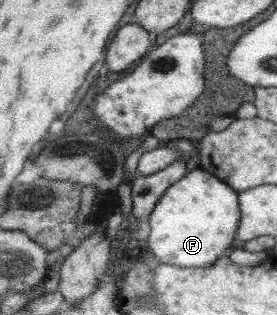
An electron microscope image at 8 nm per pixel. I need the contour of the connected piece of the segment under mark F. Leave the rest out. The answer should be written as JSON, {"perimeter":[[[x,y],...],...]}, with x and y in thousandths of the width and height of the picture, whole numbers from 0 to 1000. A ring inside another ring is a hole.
{"perimeter":[[[700,530],[635,571],[542,670],[531,787],[585,838],[700,851],[809,813],[859,721],[856,616],[765,552]]]}

